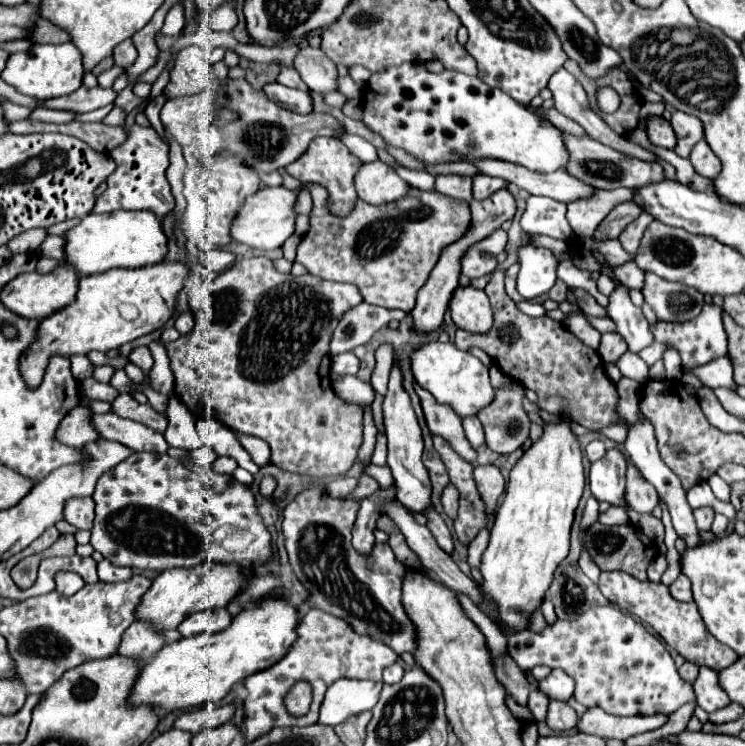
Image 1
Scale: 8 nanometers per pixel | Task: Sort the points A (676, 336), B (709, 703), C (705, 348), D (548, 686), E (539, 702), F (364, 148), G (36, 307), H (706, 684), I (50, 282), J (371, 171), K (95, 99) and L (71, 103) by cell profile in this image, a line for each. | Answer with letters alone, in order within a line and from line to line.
A C
B H
D
E
F
G I
J
K L

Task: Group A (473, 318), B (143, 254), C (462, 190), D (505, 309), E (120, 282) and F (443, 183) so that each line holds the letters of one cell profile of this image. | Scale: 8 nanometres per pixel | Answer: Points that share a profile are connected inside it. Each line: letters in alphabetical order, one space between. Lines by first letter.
A
B
C F
D
E

